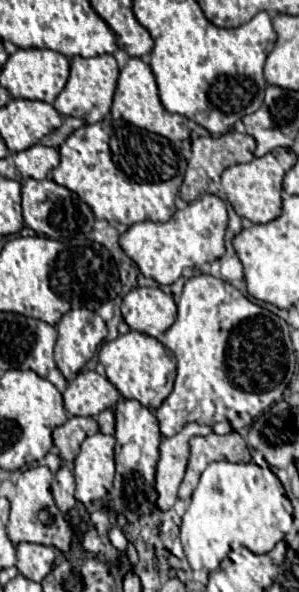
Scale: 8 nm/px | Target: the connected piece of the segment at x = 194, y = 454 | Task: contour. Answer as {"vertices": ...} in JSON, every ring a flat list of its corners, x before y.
{"vertices":[[229,432,225,436,209,434,209,436,195,436,189,440,189,464,185,470,185,478,179,486,179,498,189,502,193,490,197,488,201,472,213,460,227,460,227,462,251,462,251,452,245,440,237,432]]}

